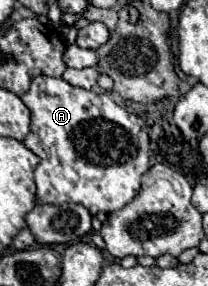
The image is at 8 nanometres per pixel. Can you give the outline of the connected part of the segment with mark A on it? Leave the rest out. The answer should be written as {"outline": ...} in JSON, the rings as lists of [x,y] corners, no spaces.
{"outline":[[[46,75],[32,79],[30,89],[22,95],[22,101],[32,113],[32,131],[26,135],[24,145],[40,157],[40,163],[34,171],[38,187],[36,199],[40,203],[82,203],[92,215],[96,215],[98,211],[118,211],[136,197],[136,193],[140,191],[140,177],[150,167],[148,127],[138,115],[116,105],[108,93],[78,89],[64,79]]]}

